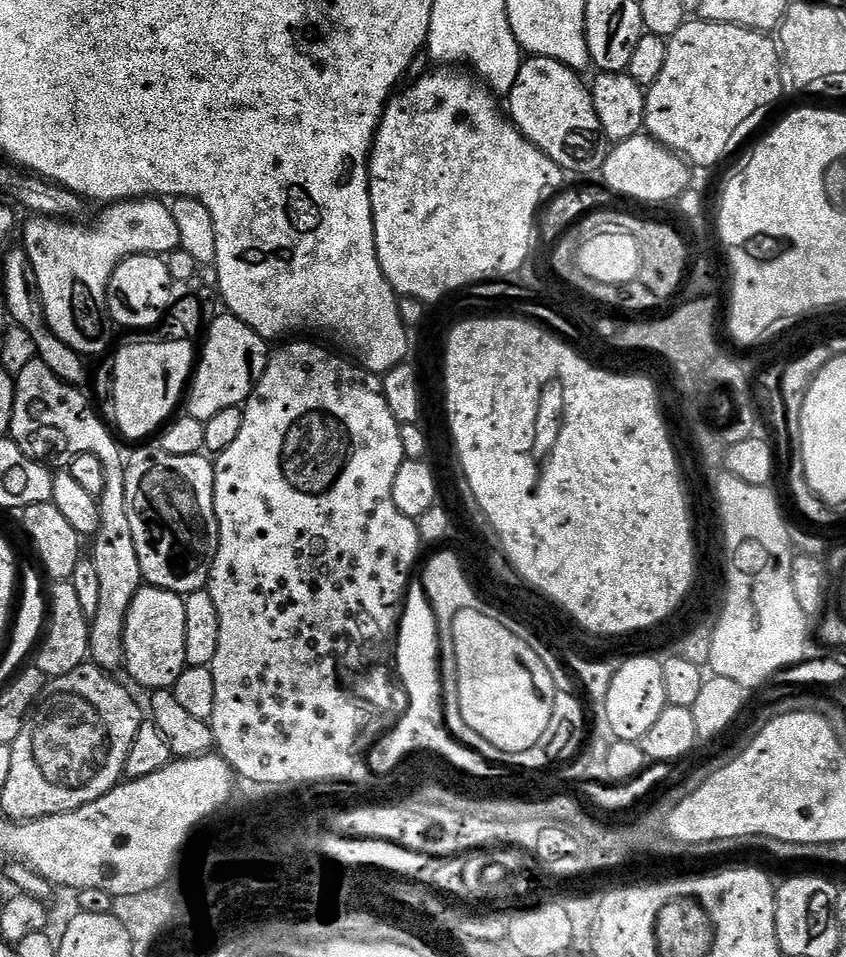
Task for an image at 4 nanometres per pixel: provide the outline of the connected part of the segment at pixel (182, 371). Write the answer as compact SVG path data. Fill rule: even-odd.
M191 340L128 344L117 354L112 364L112 408L116 411L115 427L118 432L120 427L119 435L125 441L147 441L144 439L151 432L159 433L173 419L175 408L179 404L181 407L197 360L198 352Z

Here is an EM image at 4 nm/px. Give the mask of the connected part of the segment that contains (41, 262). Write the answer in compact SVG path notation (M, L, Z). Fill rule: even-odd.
M163 199L125 200L107 205L103 211L96 224L38 215L22 224L22 247L38 277L50 330L85 358L102 355L112 344L114 325L108 312L108 287L117 266L128 256L167 257L180 247L178 225Z

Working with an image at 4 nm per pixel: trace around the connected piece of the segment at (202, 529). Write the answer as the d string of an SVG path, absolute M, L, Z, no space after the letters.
M140 446L133 456L129 455L126 460L126 467L124 473L126 474L126 514L130 517L130 531L134 533L134 550L138 550L138 562L142 566L142 574L144 580L147 581L151 587L161 588L167 592L176 592L179 596L189 596L191 592L199 592L207 589L208 579L210 578L210 570L214 566L214 558L218 554L218 542L220 541L220 527L218 526L218 518L216 517L216 511L214 510L214 474L216 473L216 465L207 455L197 454L195 456L183 456L182 454L166 454L166 450L162 450L158 446L152 446L152 448L144 448L148 446Z

